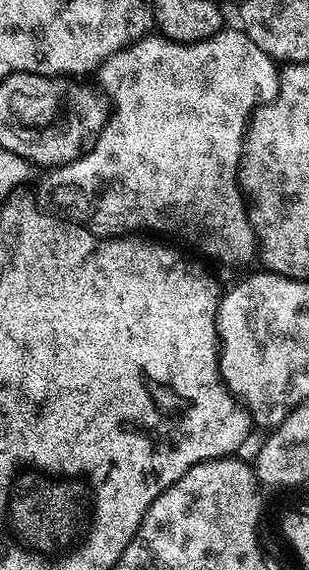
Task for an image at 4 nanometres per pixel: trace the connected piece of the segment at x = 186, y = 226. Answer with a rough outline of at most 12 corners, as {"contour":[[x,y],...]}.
{"contour":[[240,29],[102,63],[49,199],[98,237],[255,247],[237,182],[278,64]]}

